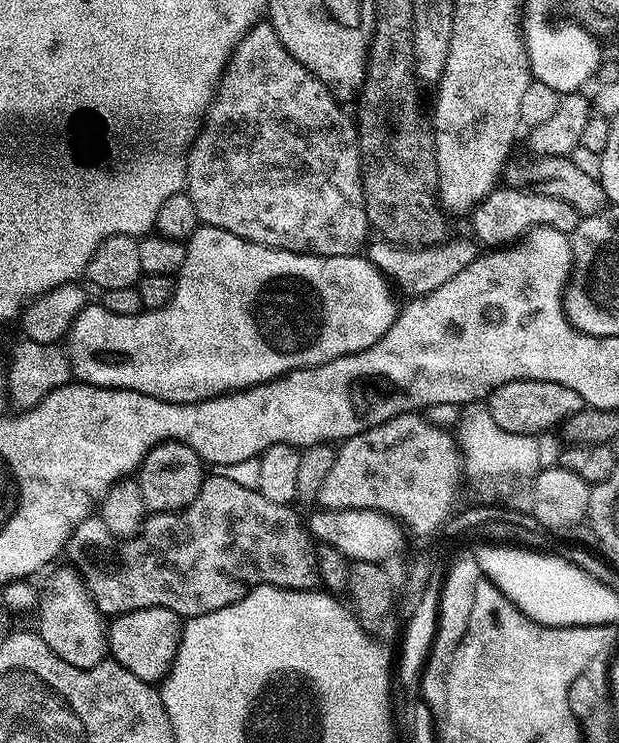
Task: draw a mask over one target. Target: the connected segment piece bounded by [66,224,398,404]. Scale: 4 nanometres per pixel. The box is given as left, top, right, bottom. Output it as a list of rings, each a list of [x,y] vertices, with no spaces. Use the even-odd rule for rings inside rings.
[[[209,224],[197,227],[195,234],[188,237],[186,247],[188,257],[174,277],[176,289],[165,308],[153,312],[145,310],[138,314],[110,314],[110,310],[106,310],[103,303],[85,304],[66,337],[66,353],[77,381],[97,384],[99,388],[134,390],[171,404],[197,404],[233,390],[253,388],[256,384],[264,384],[267,380],[276,379],[277,376],[286,376],[299,368],[317,368],[319,364],[366,350],[374,346],[374,342],[378,342],[378,338],[382,338],[382,334],[386,334],[386,330],[390,330],[390,326],[396,320],[398,304],[392,301],[393,289],[389,281],[363,255],[304,256],[300,252],[267,248],[258,242],[238,238],[238,234],[230,234],[230,230],[222,230]]]

